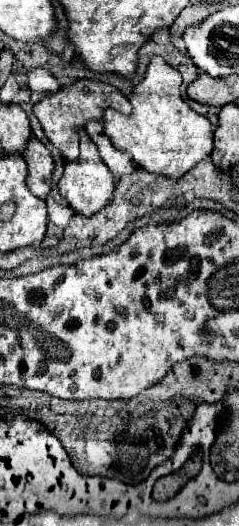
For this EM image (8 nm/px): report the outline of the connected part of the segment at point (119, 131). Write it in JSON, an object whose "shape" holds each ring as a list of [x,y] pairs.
{"shape":[[[154,57],[148,65],[146,77],[134,87],[130,95],[130,103],[134,107],[132,115],[122,115],[114,109],[106,109],[104,115],[104,131],[116,149],[128,153],[128,157],[138,167],[174,181],[206,159],[214,141],[214,129],[210,121],[204,115],[194,113],[184,103],[180,85],[180,71],[170,67],[162,57]]]}

